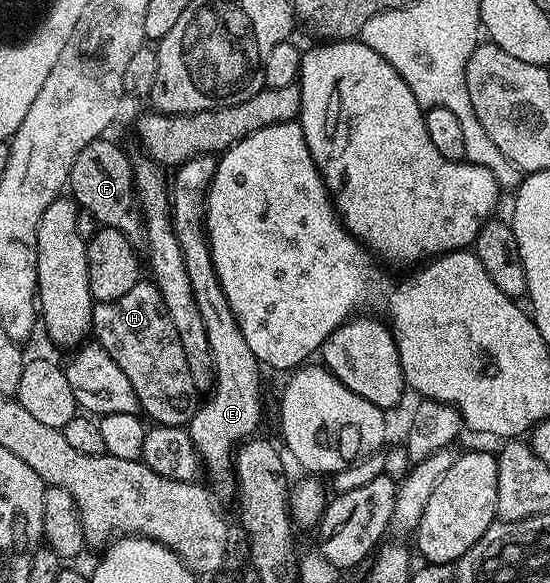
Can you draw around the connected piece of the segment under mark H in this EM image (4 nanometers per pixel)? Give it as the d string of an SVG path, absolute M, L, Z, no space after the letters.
M140 280L125 296L117 296L112 302L95 302L90 333L97 345L109 352L113 364L125 372L133 392L137 392L140 411L147 413L152 423L186 427L201 405L201 394L195 389L193 376L189 376L177 328L173 328L153 281Z

